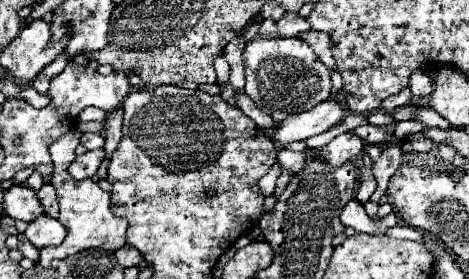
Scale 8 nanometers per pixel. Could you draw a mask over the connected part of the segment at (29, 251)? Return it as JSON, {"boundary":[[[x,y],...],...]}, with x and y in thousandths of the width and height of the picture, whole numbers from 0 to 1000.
{"boundary":[[[49,835],[41,842],[41,892],[51,925],[66,932],[72,943],[79,939],[83,896],[49,849]]]}

